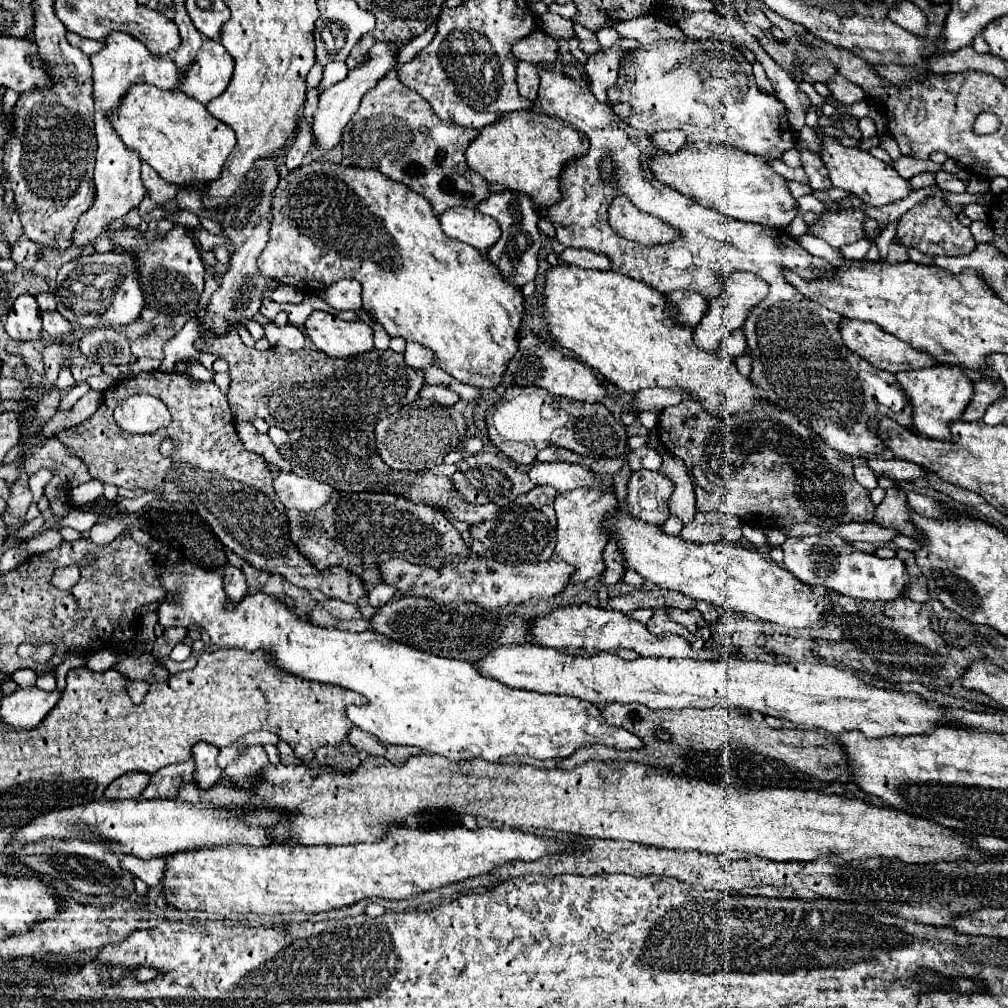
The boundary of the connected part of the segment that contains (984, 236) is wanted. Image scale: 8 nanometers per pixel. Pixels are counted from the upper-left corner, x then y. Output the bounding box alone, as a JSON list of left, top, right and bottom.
[970,222,994,244]

